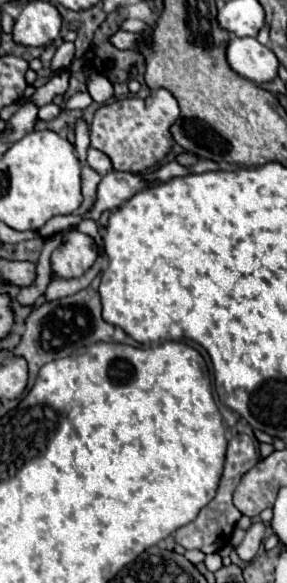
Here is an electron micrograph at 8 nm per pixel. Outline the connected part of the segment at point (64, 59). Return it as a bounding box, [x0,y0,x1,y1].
[50,41,76,73]

